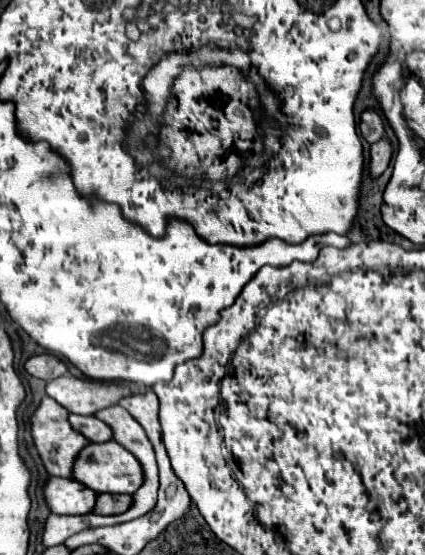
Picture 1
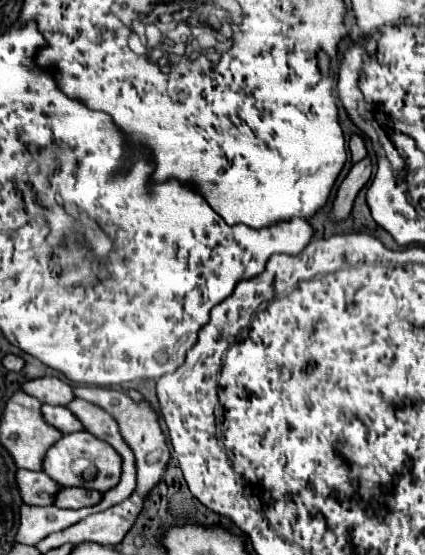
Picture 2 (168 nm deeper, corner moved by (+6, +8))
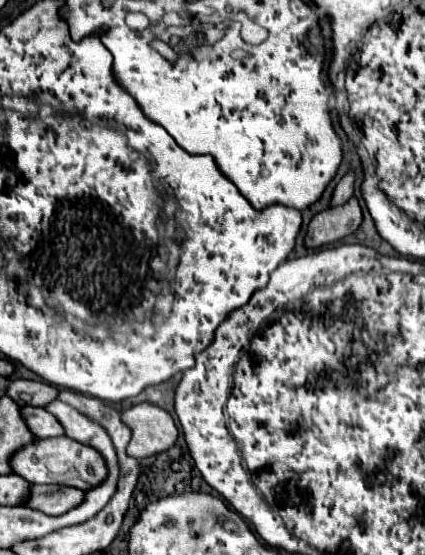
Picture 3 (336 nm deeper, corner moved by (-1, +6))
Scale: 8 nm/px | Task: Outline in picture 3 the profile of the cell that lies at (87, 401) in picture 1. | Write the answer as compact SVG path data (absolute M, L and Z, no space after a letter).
M14 380L10 382L6 396L10 396L18 406L46 406L56 398L58 390L46 382L36 380Z

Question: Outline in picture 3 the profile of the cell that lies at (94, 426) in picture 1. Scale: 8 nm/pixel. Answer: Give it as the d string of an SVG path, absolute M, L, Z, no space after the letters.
M22 406L20 414L36 438L52 438L52 436L64 434L64 428L60 426L60 422L56 422L56 418L52 418L52 414L48 414L44 408Z

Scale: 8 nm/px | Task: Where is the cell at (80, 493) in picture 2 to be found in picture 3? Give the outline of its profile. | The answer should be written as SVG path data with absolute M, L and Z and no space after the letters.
M34 486L24 506L40 510L42 514L64 514L72 506L78 506L82 498L82 490L72 490L68 486Z

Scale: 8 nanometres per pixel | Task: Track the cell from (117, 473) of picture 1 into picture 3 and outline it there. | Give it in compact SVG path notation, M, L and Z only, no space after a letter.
M66 436L34 440L32 444L22 446L12 456L10 466L14 470L12 474L18 474L30 484L62 484L62 486L74 486L80 490L88 490L90 486L98 486L106 478L106 466L104 466L102 456L94 448L84 446Z

